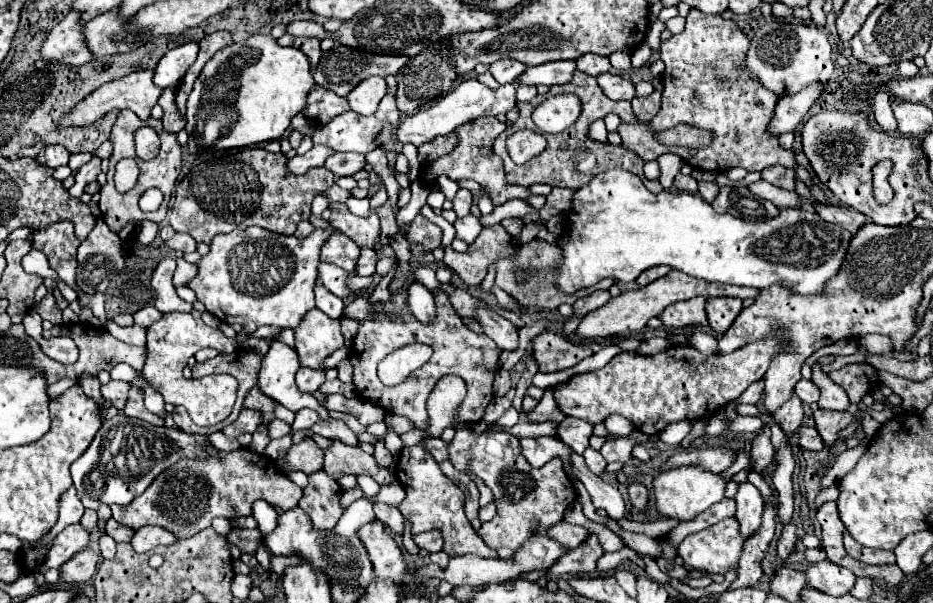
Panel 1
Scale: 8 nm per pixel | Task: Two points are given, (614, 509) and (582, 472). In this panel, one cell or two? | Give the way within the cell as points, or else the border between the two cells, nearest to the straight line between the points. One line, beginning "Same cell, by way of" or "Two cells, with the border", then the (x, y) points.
Same cell, by way of (599, 491)

